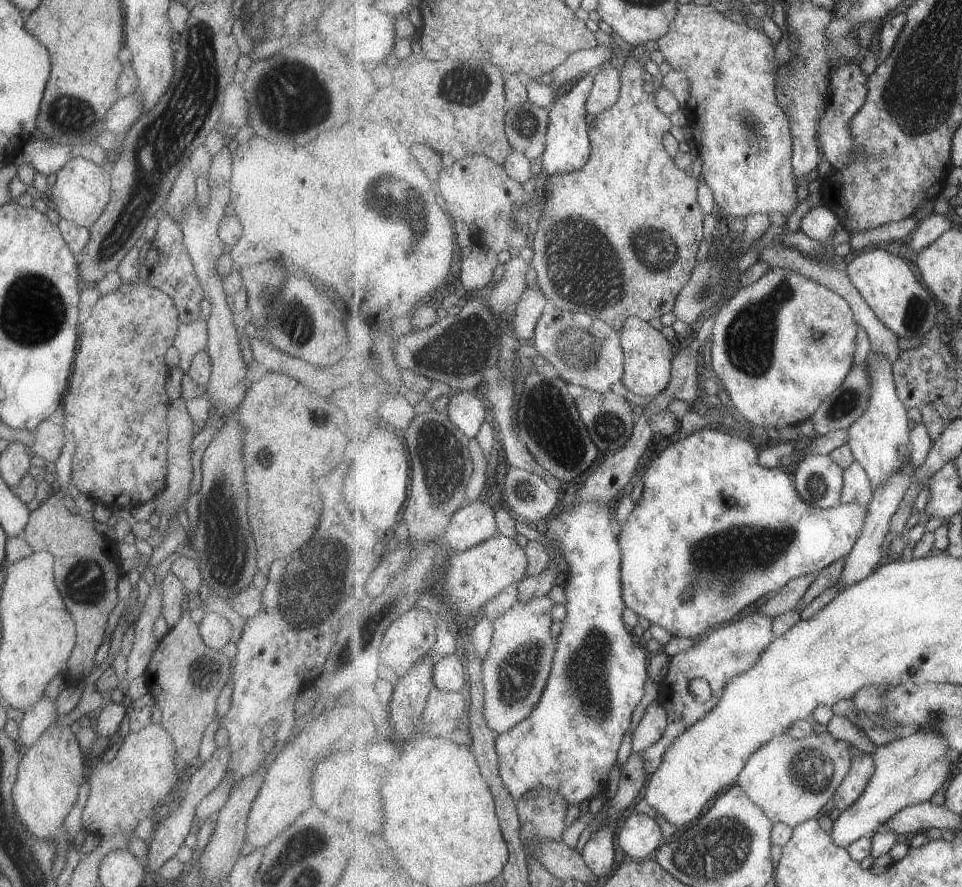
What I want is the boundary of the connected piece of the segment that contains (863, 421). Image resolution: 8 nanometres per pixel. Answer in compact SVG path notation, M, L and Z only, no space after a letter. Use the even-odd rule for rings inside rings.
M871 348L865 361L867 362L867 374L871 380L871 400L869 400L867 412L848 428L849 442L847 445L853 450L856 460L867 470L873 490L877 490L903 464L912 461L913 448L907 417L908 408L905 408L905 404L899 398L891 360Z

